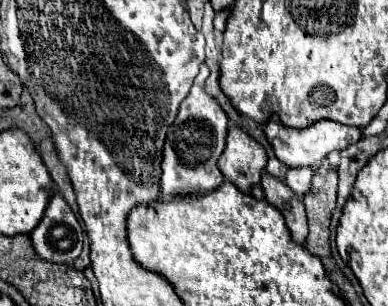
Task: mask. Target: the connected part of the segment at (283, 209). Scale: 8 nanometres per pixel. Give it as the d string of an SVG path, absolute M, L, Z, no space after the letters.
M269 174L263 176L261 186L263 186L265 198L283 214L293 242L305 246L307 218L305 218L303 202L297 198L297 194L293 194L293 190L289 190L289 186L285 186L281 180L277 180Z

